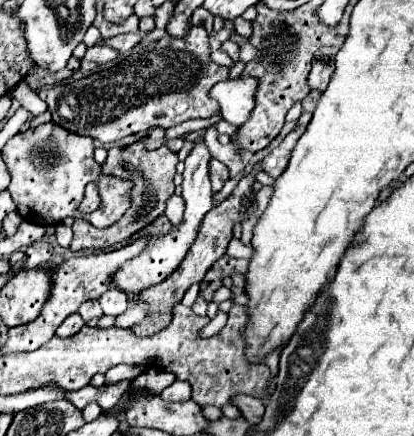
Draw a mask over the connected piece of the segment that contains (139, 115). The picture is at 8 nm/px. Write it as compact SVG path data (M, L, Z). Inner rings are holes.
M191 27L187 37L159 39L153 49L145 55L129 55L111 69L85 79L41 89L37 95L47 103L51 121L107 145L157 125L169 129L193 117L211 119L217 115L219 103L209 97L209 91L215 83L229 79L229 69L213 65L207 31Z

